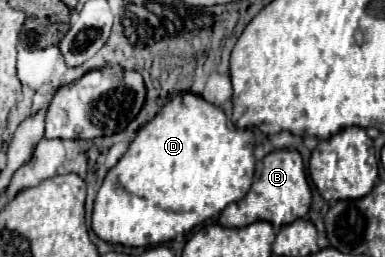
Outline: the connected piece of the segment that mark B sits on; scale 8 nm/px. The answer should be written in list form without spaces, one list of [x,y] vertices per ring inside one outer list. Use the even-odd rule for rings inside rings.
[[[278,149],[268,153],[262,161],[256,163],[254,183],[246,197],[228,205],[222,213],[218,223],[224,227],[246,227],[258,219],[272,223],[274,227],[288,225],[300,217],[304,217],[312,203],[312,191],[306,181],[304,163],[296,149]]]

